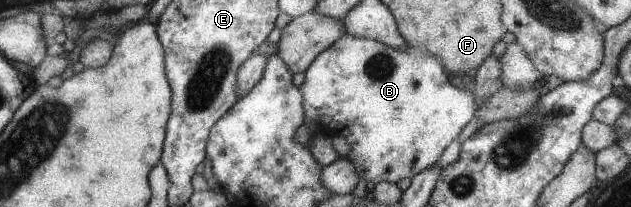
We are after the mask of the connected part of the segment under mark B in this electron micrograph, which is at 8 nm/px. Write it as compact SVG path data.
M346 32L329 47L325 48L313 59L312 64L303 71L305 79L300 86L300 95L304 96L304 115L305 120L309 125L315 125L319 134L333 138L334 136L342 138L348 146L347 154L344 156L349 163L352 164L353 170L356 175L365 182L392 182L396 183L400 179L412 179L417 176L422 170L431 166L443 153L443 150L451 143L453 139L461 132L466 123L475 115L475 103L472 93L467 91L459 91L455 89L449 81L447 75L443 73L443 65L437 61L431 53L423 51L423 49L415 49L415 47L406 48L391 48L387 45L380 43L377 40L369 40L366 38L357 38L356 36L348 35Z

